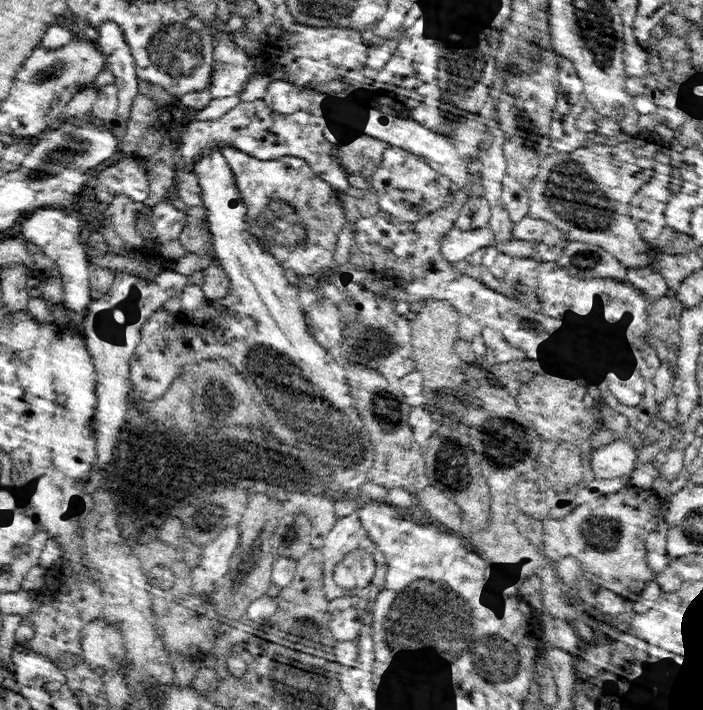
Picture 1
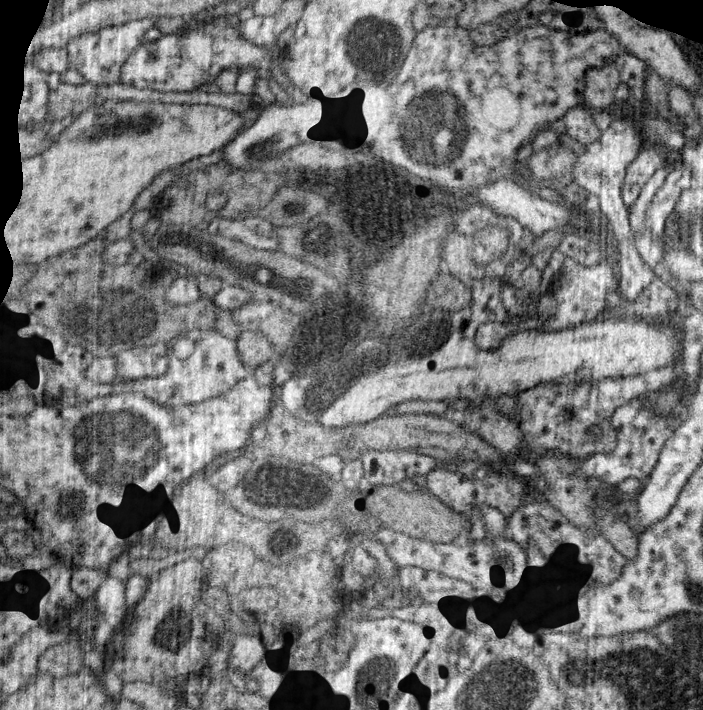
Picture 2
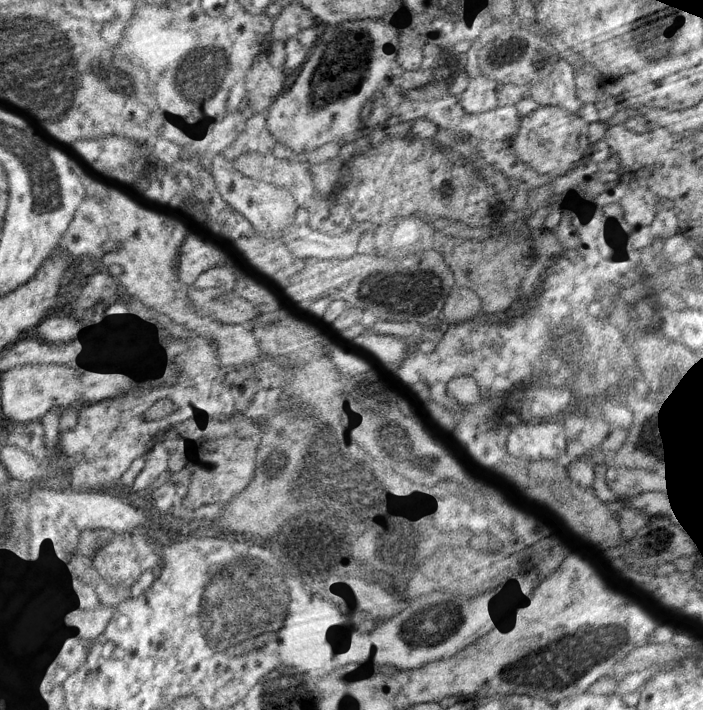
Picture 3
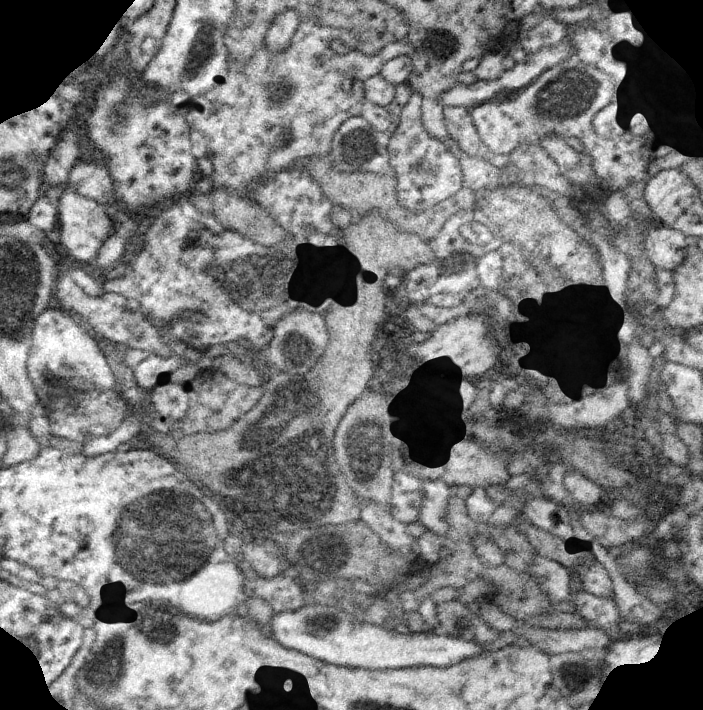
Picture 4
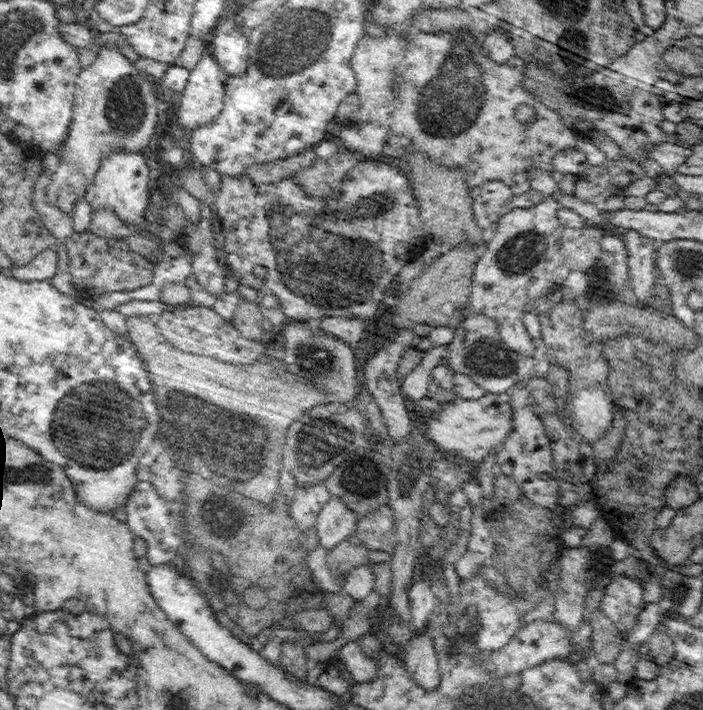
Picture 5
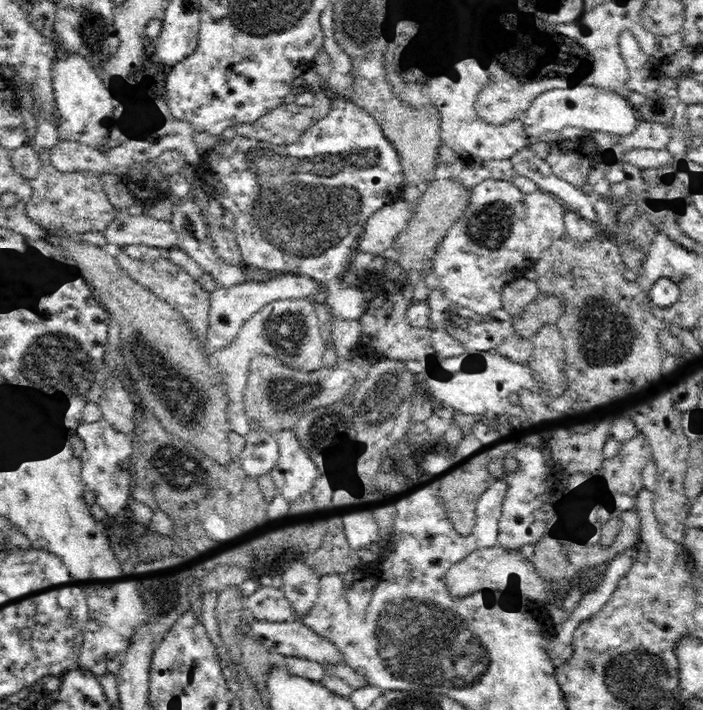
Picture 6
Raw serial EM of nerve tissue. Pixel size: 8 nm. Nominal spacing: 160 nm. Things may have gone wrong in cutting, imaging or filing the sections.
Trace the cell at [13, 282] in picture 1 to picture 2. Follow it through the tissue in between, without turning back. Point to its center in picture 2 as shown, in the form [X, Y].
[578, 126]

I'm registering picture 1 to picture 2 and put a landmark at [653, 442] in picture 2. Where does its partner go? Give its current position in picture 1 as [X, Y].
[279, 122]

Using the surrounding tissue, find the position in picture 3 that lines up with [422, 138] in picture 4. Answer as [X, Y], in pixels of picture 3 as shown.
[240, 175]

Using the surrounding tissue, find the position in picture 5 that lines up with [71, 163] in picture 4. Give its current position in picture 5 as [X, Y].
[230, 55]

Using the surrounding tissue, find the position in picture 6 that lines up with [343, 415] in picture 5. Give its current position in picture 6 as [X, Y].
[308, 374]

